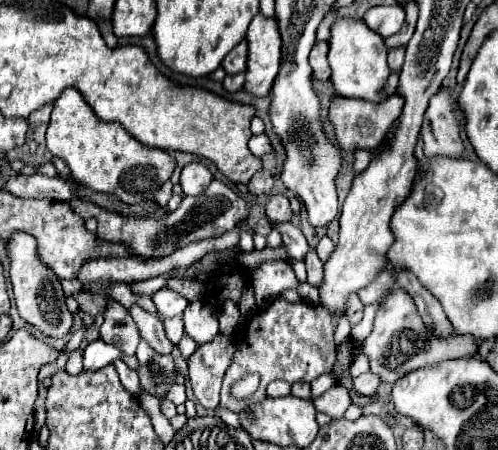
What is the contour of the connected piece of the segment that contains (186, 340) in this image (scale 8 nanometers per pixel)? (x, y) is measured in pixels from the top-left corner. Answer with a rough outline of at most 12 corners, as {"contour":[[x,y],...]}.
{"contour":[[186,336],[180,340],[178,348],[186,362],[196,350],[196,342]]}

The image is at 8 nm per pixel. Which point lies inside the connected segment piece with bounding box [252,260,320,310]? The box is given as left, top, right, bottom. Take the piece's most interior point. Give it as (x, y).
(272, 278)

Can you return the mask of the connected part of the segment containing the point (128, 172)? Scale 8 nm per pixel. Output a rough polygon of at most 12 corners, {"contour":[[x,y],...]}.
{"contour":[[76,88],[54,102],[46,144],[94,192],[152,200],[166,150],[102,122]]}

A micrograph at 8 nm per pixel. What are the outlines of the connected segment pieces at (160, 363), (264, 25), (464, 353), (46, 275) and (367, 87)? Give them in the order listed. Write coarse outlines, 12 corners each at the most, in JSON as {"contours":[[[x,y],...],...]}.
{"contours":[[[142,340],[136,350],[144,392],[164,398],[176,380],[172,356]],[[276,18],[248,26],[244,90],[266,96],[280,72]],[[392,288],[362,342],[394,384],[412,370],[478,356],[478,340],[440,336]],[[34,236],[6,244],[20,316],[48,336],[72,328],[58,276]],[[362,20],[332,24],[328,64],[340,96],[386,98],[384,40]]]}

